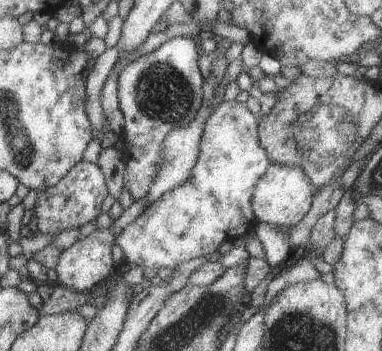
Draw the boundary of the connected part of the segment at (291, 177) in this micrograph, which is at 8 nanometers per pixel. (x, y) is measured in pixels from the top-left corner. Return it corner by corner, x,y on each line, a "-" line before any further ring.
271,160
266,176
257,182
252,196
252,210
258,222
275,227
297,226
311,212
313,190
307,174
301,166
281,166

